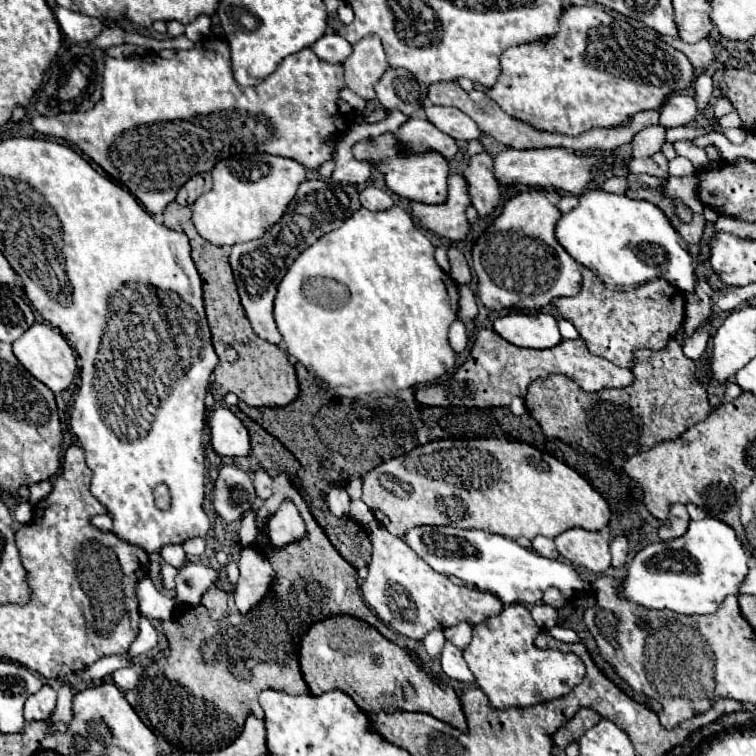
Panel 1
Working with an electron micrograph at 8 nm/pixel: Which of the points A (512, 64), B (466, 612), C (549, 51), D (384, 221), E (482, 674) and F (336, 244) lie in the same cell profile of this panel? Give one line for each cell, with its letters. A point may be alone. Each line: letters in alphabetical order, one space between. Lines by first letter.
A C
B
D F
E

